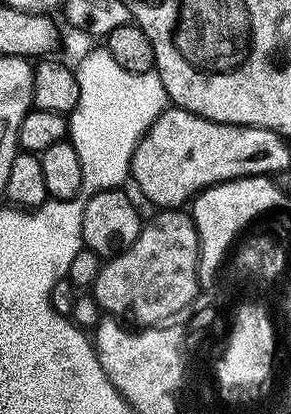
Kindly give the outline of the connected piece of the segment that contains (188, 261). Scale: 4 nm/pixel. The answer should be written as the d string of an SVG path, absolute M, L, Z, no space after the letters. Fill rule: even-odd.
M184 209L163 210L156 214L154 221L143 228L139 239L129 246L120 257L108 262L101 271L94 284L94 298L101 312L108 317L118 315L137 315L145 324L145 328L160 329L168 322L167 319L184 310L192 304L202 289L199 280L199 267L201 265L200 237L193 216ZM158 251L166 253L168 263L164 267L158 267Z

